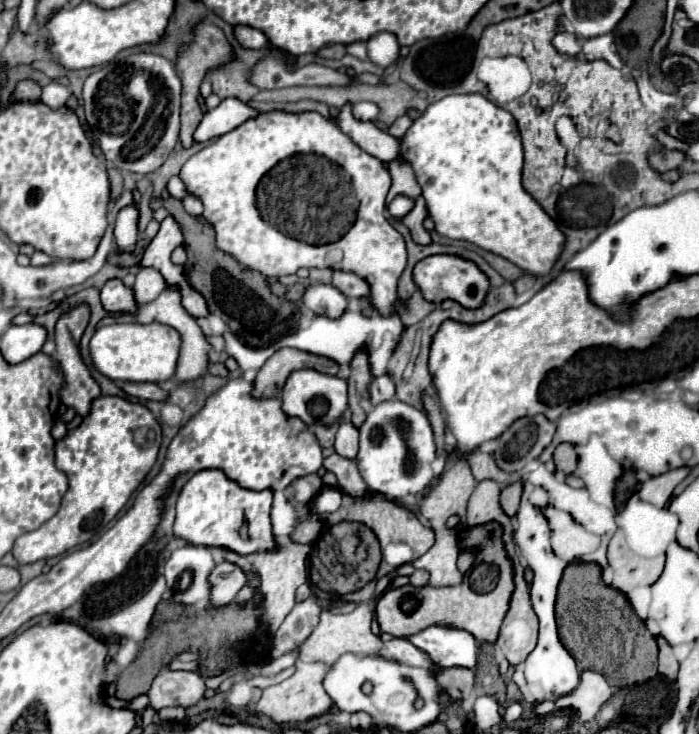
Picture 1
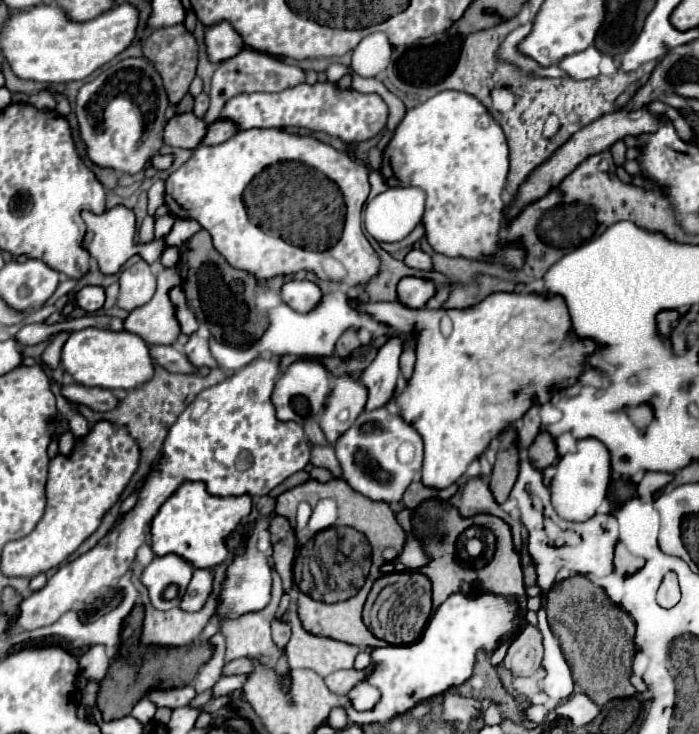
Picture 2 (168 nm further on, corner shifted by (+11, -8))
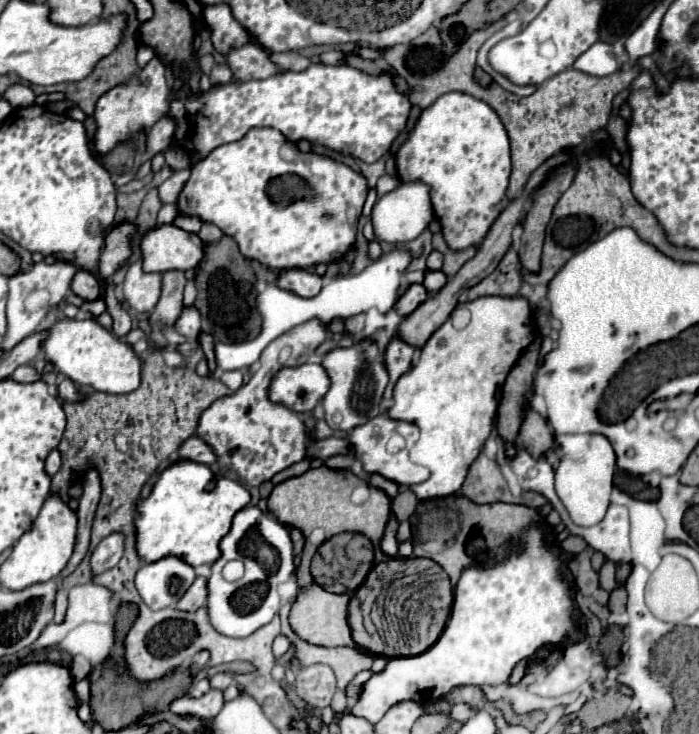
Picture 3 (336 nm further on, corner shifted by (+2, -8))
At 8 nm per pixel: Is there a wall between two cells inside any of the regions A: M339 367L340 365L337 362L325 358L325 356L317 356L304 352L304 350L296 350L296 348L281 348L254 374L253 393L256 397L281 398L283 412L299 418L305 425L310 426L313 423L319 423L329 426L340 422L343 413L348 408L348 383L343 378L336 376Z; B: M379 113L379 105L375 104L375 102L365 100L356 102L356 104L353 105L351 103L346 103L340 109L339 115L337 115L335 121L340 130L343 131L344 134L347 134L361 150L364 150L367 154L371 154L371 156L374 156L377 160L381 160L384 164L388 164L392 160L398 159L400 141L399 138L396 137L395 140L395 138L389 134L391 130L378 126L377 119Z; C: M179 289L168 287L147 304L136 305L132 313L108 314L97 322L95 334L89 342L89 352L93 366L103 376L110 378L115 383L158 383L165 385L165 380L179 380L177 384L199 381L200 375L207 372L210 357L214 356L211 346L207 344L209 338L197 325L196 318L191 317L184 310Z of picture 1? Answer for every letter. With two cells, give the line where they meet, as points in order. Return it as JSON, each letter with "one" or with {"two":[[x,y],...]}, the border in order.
{"A":{"two":[[335,375],[322,373],[310,367],[295,369],[284,381],[281,397]]},"B":{"two":[[352,105],[351,112],[356,119],[376,123]]},"C":{"two":[[96,327],[114,322],[158,321],[169,325],[179,335],[179,351],[173,379]]}}

